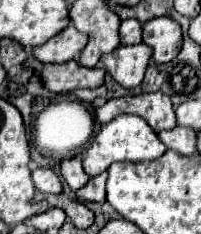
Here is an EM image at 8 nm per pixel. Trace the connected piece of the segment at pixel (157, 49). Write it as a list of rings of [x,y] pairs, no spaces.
[[[159,16],[143,24],[143,42],[153,48],[153,62],[165,64],[173,60],[183,44],[181,26],[169,16]]]

